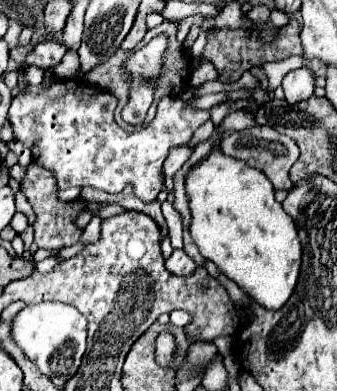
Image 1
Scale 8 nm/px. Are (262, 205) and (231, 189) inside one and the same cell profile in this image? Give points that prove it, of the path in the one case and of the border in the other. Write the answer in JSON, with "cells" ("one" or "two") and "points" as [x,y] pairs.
{"cells":"one","points":[[245,202]]}

